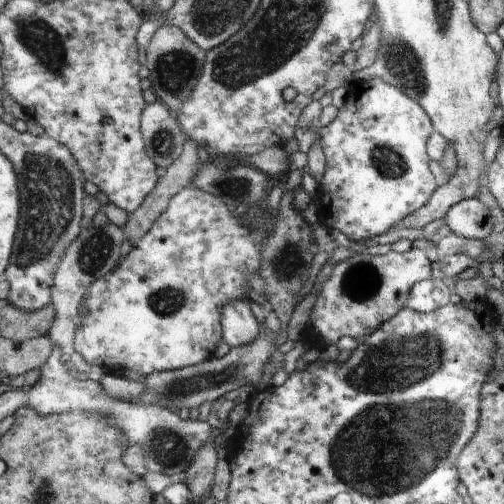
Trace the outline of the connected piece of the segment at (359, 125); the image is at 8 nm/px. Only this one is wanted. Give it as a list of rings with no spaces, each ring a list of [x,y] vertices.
[[[379,79],[362,80],[349,88],[338,116],[323,127],[319,134],[323,144],[323,154],[327,170],[321,177],[319,222],[330,231],[338,229],[346,238],[354,242],[368,242],[394,224],[401,223],[406,216],[418,211],[433,197],[436,180],[428,168],[428,148],[426,140],[432,134],[432,118],[404,90]]]

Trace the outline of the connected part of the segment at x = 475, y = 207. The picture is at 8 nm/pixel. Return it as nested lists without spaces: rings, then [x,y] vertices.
[[[465,199],[449,209],[445,224],[458,236],[484,241],[494,230],[492,219],[491,212],[480,200]]]

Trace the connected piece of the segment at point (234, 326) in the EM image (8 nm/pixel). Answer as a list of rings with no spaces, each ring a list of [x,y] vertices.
[[[249,298],[232,300],[222,311],[222,328],[225,329],[226,344],[230,348],[253,343],[262,336],[262,324],[258,324],[258,312],[254,312],[254,304]]]

